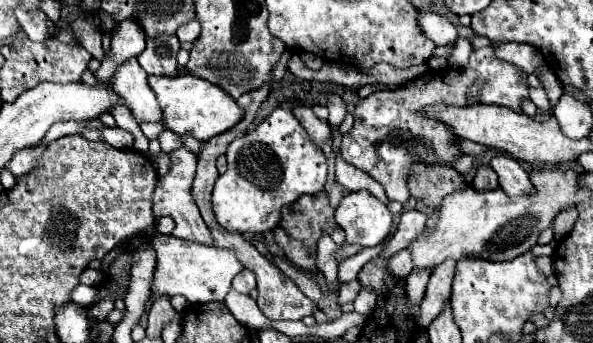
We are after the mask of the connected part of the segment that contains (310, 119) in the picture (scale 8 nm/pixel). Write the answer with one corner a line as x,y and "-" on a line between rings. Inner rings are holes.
294,107
292,109
294,117
300,121
300,125
308,131
308,135
312,137
312,141
316,145
324,145
324,141
330,137
330,125
322,119
318,119
310,107

